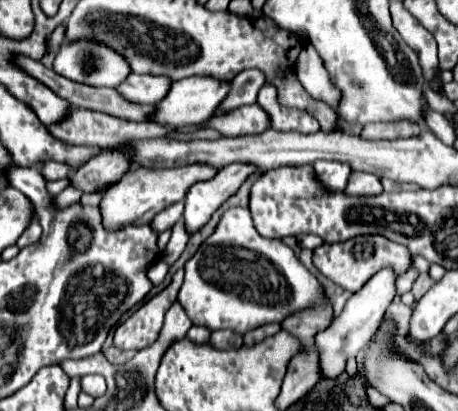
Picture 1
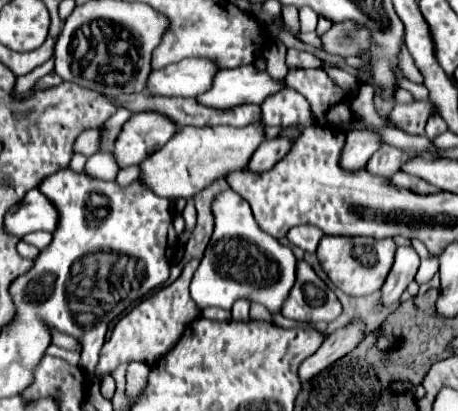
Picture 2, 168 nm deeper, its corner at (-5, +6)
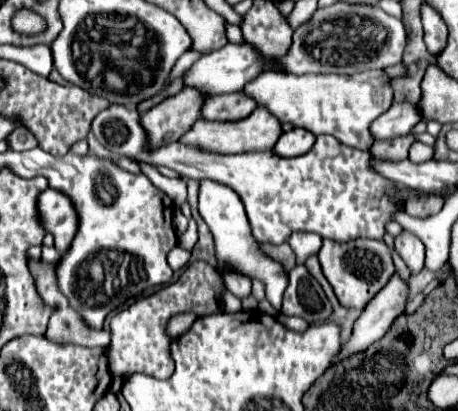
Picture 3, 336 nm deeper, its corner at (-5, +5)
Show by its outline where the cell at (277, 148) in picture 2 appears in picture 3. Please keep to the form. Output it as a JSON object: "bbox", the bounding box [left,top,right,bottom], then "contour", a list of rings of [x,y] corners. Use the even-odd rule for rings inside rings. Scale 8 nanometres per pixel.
{"bbox":[275,128,315,156],"contour":[[[293,128],[291,132],[285,132],[279,142],[275,144],[275,152],[281,156],[301,156],[307,150],[311,150],[311,146],[315,144],[315,134],[309,134],[309,130],[303,128]]]}

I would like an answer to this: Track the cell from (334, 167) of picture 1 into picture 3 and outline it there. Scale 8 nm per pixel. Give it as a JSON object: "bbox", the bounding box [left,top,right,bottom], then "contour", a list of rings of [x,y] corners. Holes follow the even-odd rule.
{"bbox":[371,102,423,138],"contour":[[[393,102],[393,106],[371,124],[371,132],[375,138],[395,138],[409,134],[421,120],[423,116],[419,114],[417,104]]]}

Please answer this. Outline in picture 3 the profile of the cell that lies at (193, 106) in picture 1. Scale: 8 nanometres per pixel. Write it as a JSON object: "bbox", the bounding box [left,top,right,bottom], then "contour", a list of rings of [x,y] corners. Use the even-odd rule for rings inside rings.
{"bbox":[243,70,393,150],"contour":[[[367,70],[353,76],[337,76],[337,74],[295,76],[295,74],[285,74],[285,72],[265,72],[257,76],[253,82],[249,82],[243,92],[255,98],[257,104],[265,106],[281,122],[291,122],[293,126],[307,128],[313,134],[331,134],[345,146],[355,146],[359,150],[369,150],[373,146],[375,138],[371,134],[371,122],[379,118],[383,112],[387,112],[389,106],[393,104],[391,78],[385,74],[385,70]]]}

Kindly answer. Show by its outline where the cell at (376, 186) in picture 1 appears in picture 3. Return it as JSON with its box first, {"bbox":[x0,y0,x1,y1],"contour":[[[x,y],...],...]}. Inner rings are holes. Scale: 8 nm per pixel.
{"bbox":[371,132,435,162],"contour":[[[425,132],[425,134],[407,134],[407,136],[399,136],[391,140],[377,140],[371,148],[371,156],[377,160],[391,160],[391,162],[405,160],[411,142],[423,142],[433,146],[435,138]]]}

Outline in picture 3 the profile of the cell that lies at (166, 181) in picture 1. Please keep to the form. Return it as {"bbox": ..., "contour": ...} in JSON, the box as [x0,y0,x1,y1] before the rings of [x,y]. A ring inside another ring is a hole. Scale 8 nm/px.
{"bbox":[181,106,283,154],"contour":[[[257,106],[247,118],[235,120],[235,122],[209,122],[209,120],[199,118],[193,124],[193,128],[187,134],[183,134],[181,142],[183,144],[195,144],[195,146],[201,146],[205,150],[219,152],[219,154],[239,154],[239,152],[271,150],[281,134],[283,134],[281,122],[275,116],[271,116],[271,112],[267,108]]]}

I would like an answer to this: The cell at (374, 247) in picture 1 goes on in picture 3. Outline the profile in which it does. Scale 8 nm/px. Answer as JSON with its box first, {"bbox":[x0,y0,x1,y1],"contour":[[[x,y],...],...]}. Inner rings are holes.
{"bbox":[317,238,395,310],"contour":[[[357,238],[357,240],[345,242],[345,244],[339,244],[333,240],[323,240],[323,246],[317,256],[319,256],[325,278],[329,280],[337,300],[345,308],[363,310],[369,304],[369,300],[387,284],[387,280],[395,272],[393,260],[391,260],[391,250],[385,246],[383,240]]]}

